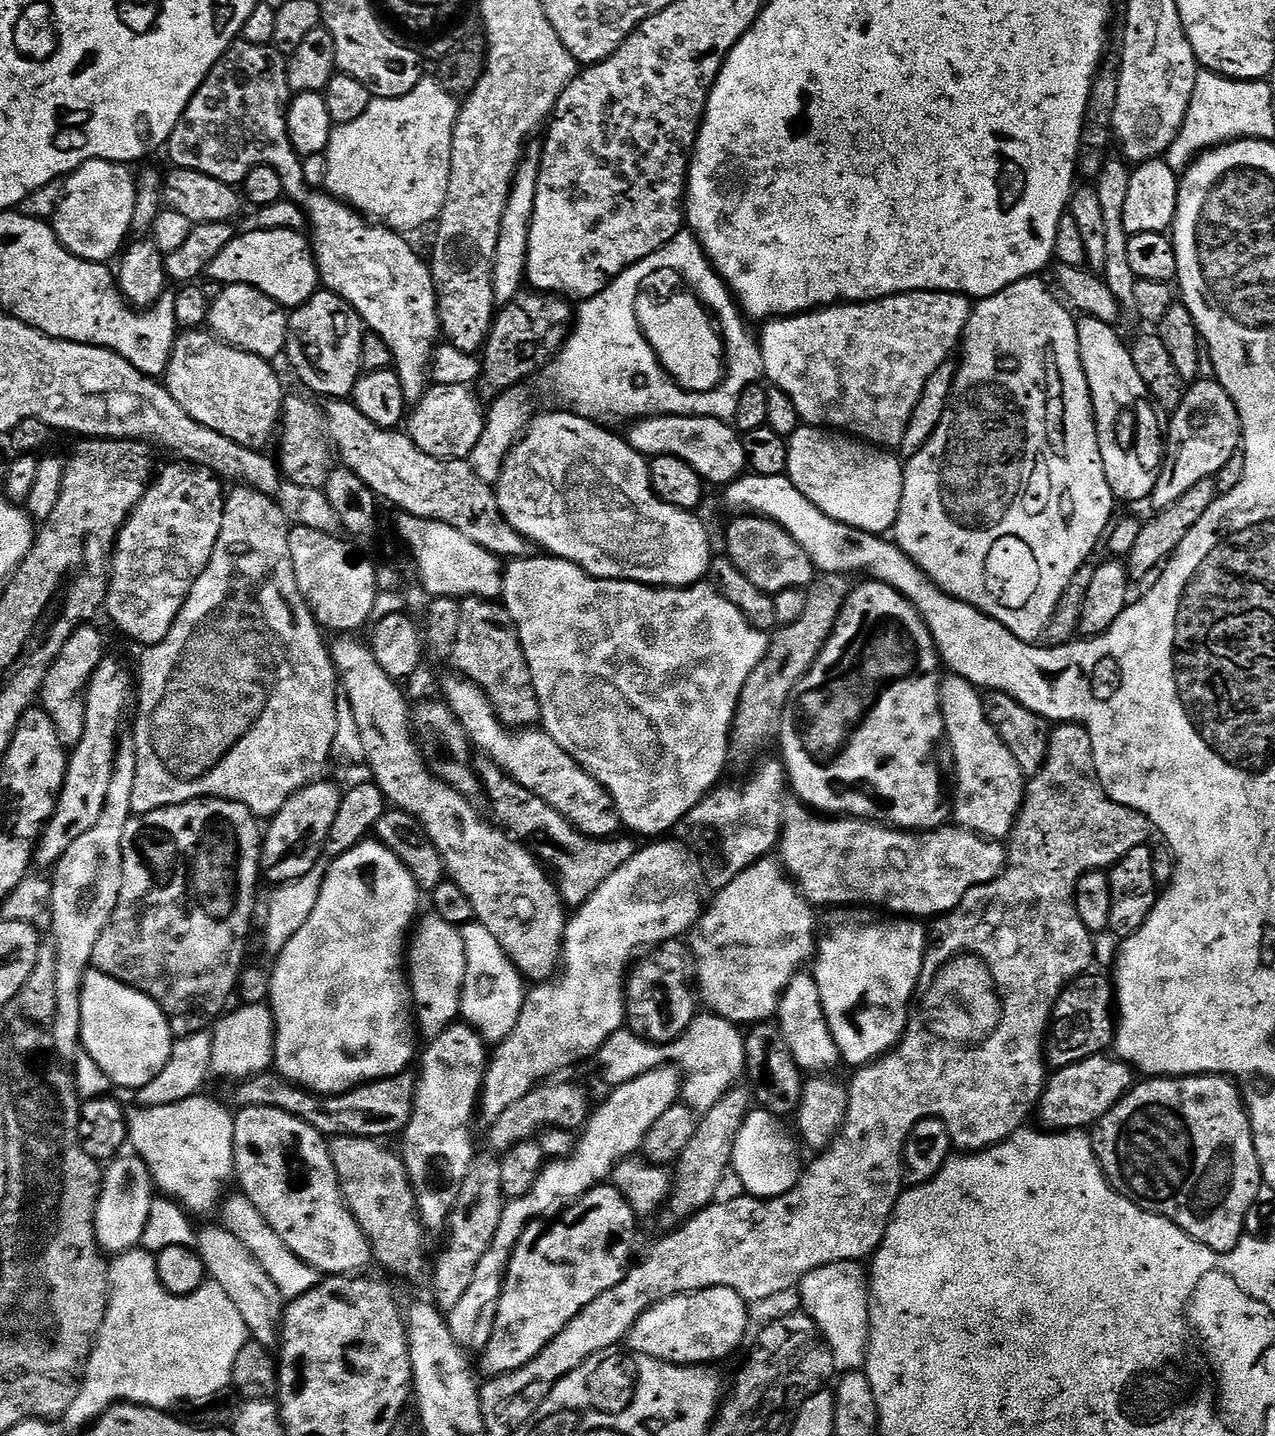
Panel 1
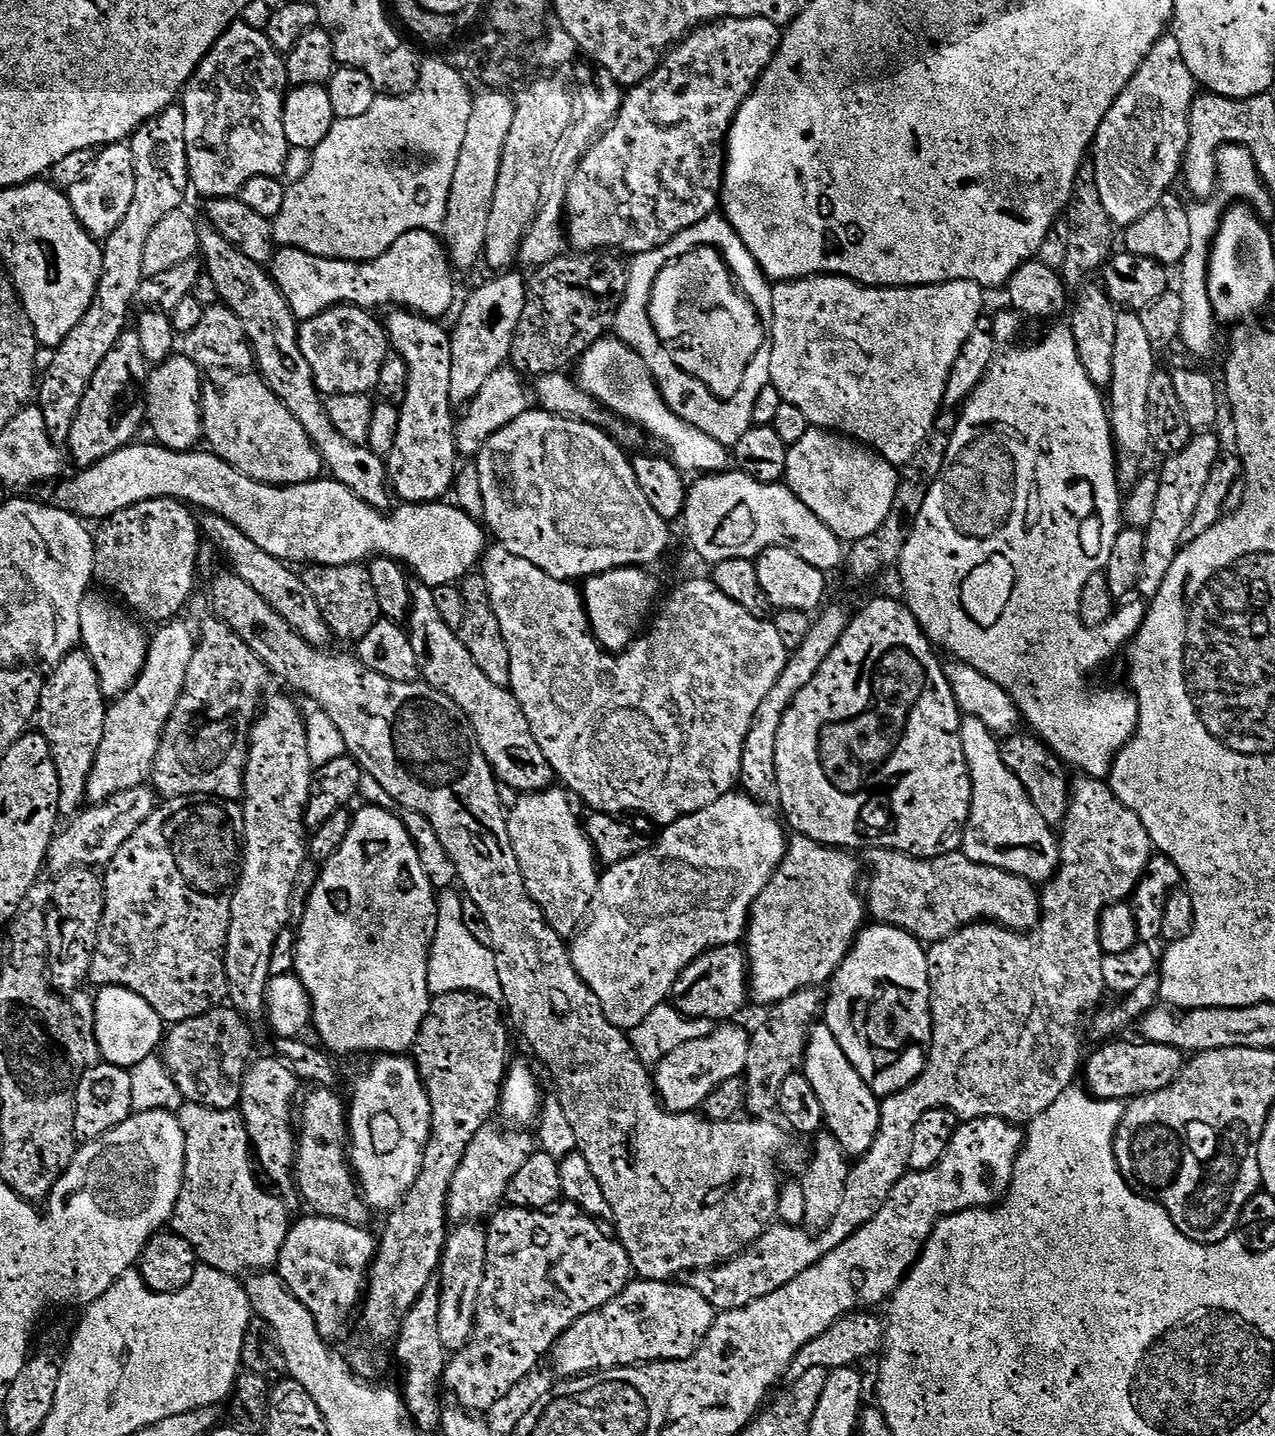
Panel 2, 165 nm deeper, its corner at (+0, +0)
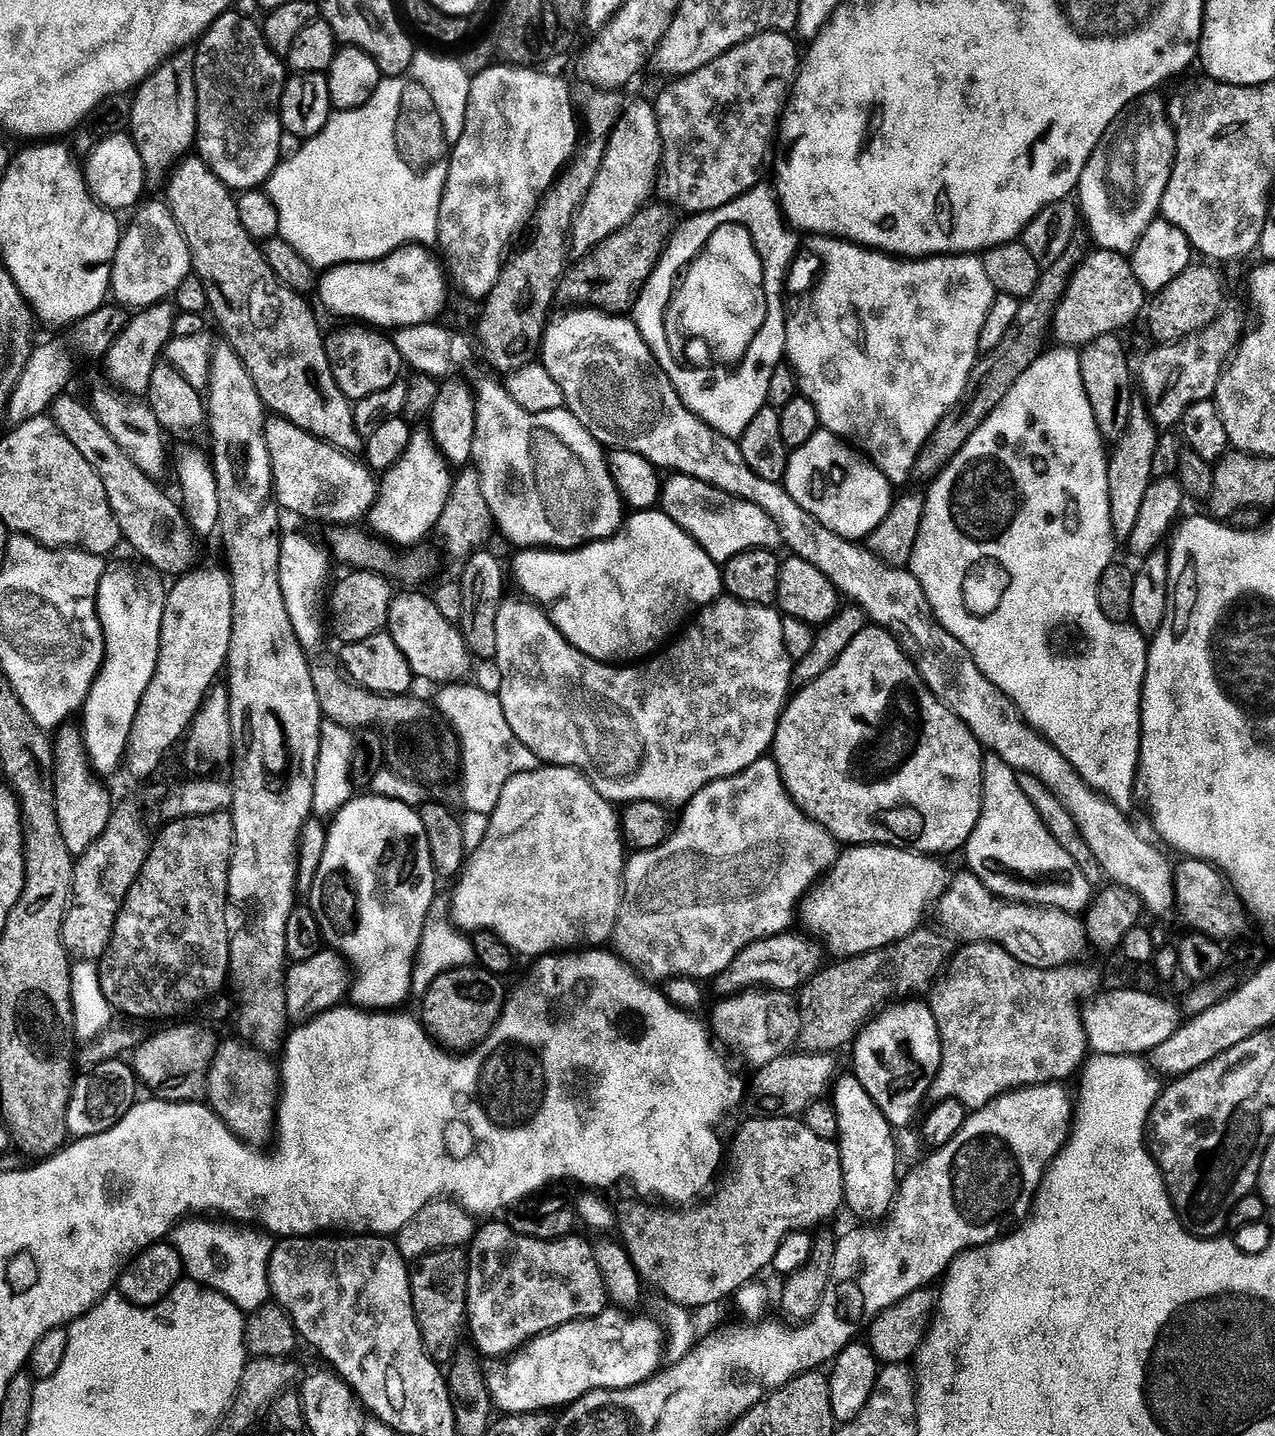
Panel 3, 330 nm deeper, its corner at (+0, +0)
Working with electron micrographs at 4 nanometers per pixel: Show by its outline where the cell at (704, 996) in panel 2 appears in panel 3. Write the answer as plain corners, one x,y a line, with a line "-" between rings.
792,935
771,936
743,948
734,958
734,962
730,962
726,970
715,976
717,997
733,997
737,993
749,990
771,990
792,994
803,988
818,971
816,950
802,937

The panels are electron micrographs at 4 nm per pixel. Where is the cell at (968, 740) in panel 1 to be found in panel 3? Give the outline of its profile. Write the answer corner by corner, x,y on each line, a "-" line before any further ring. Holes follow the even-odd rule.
988,754
984,758
984,809
980,812
978,826
974,834
970,834
962,856
968,859
971,875
977,876
985,888
995,896
1003,896
1017,904
1038,904
1042,908
1060,908
1064,912
1080,914
1093,903
1093,893
1084,892
1088,888
1088,880
1084,877
1085,869
1058,846
1058,842
1046,830
1038,810
1022,794
1020,776
1002,758
-
996,832
1000,832
1000,852
1008,852
1008,856
1000,856
1000,860
1008,860
1004,868
1008,868
1008,880
1000,876
1000,868
984,868
984,844
992,844
992,852
996,852
-
1016,852
1020,852
1020,860
1024,864
1016,864
-
1036,880
1044,884
1040,892
1036,892

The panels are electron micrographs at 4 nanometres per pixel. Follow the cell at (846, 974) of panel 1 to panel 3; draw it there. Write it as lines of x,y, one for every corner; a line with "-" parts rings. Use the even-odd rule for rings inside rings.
896,1002
893,1003
896,1004
893,1008
885,1007
879,1015
864,1025
854,1041
854,1049
856,1048
854,1075
896,1130
906,1127
911,1122
912,1115
922,1108
925,1099
920,1096
920,1092
888,1092
888,1086
895,1080
892,1072
896,1072
896,1068
905,1069
908,1077
915,1077
917,1072
924,1068
924,1064
928,1064
928,1072
932,1072
932,1068
940,1068
942,1062
942,1042
931,1007
927,1003
906,1003
910,1002
-
876,1040
880,1042
880,1082
878,1082
878,1072
874,1076
868,1074
868,1064
870,1064
868,1052
870,1054
874,1052
868,1048
874,1048

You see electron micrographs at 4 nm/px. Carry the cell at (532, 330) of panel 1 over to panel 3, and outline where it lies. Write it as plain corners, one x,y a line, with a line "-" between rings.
643,207
624,228
610,234
588,255
579,257
575,261
577,264
573,268
571,265
560,281
559,303
609,314
631,313
674,231
674,221
668,217
669,209
664,208

